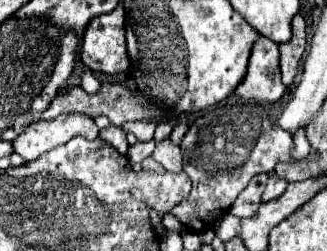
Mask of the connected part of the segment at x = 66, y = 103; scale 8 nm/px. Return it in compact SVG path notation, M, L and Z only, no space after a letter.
M102 84L102 88L100 88L96 94L88 94L88 92L84 92L80 86L64 88L62 92L56 94L56 98L54 98L52 104L50 104L50 108L44 110L44 114L42 114L40 120L56 118L58 114L64 114L64 112L80 112L80 114L86 114L86 116L90 116L90 118L106 116L106 118L110 118L110 122L116 124L116 126L120 126L120 124L126 122L126 120L148 120L148 118L150 118L148 108L134 96L134 92L130 92L130 88L126 88L126 86L122 86L122 84Z

